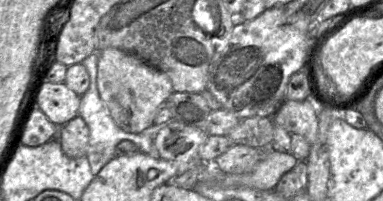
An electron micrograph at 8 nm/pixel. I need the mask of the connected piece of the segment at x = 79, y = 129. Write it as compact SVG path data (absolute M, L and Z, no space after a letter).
M79 115L68 121L59 131L56 139L63 152L70 158L86 156L89 142L89 128Z

